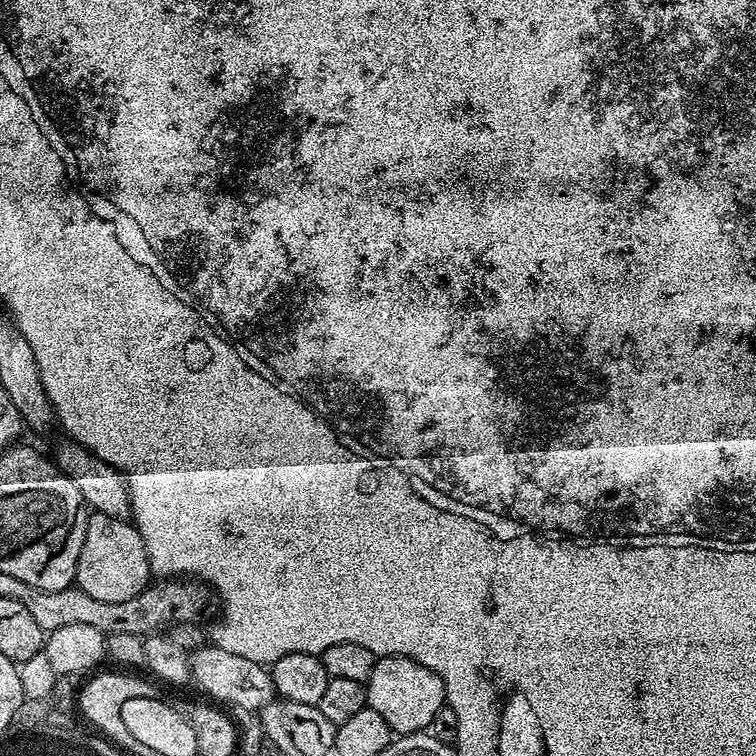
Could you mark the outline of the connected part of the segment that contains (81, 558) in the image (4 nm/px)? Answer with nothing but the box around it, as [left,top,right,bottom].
[75,512,153,602]

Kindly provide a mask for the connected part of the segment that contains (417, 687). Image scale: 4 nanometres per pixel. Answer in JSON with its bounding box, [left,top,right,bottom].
[366,656,446,737]

